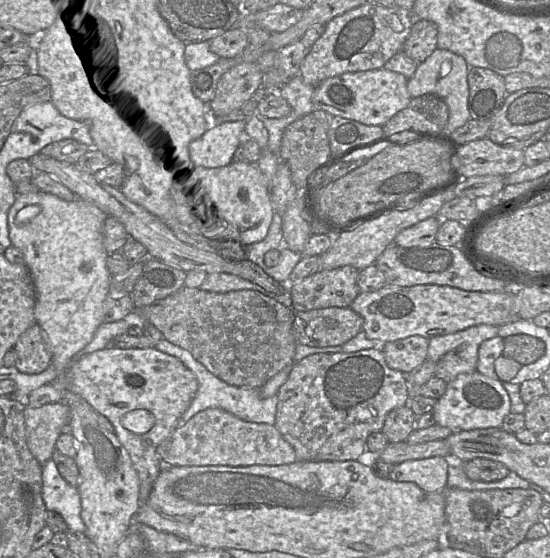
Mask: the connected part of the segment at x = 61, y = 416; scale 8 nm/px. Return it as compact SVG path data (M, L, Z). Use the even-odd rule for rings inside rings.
M64 402L49 403L39 408L25 407L26 441L35 459L43 465L51 459L58 437L69 432L70 409Z

